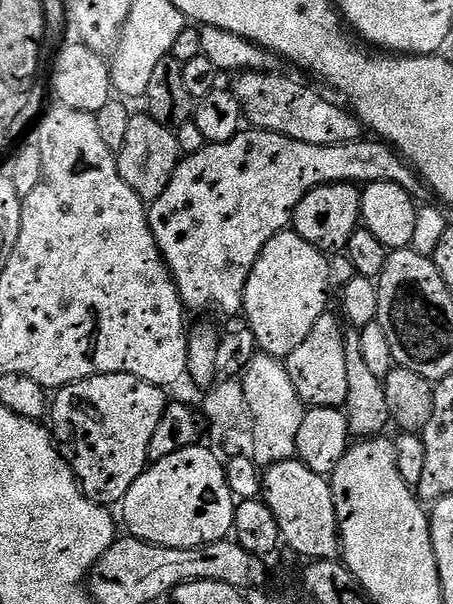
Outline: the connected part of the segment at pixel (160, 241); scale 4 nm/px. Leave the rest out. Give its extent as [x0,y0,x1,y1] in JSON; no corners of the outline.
[148,130,423,316]

